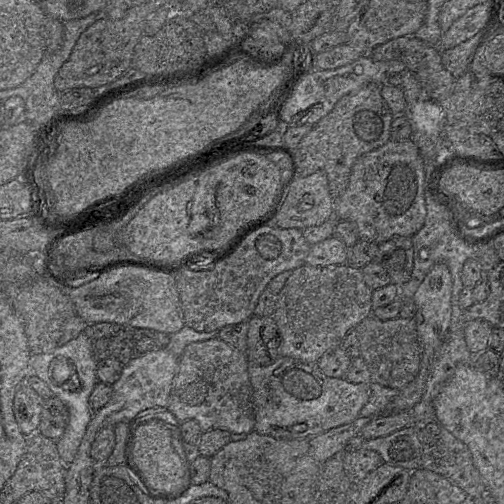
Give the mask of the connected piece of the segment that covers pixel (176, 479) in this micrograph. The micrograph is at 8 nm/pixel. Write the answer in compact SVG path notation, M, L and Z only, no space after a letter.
M163 420L148 422L136 426L130 437L133 463L153 489L163 492L178 490L182 485L184 475L182 461L171 442L170 430L176 431L172 423Z

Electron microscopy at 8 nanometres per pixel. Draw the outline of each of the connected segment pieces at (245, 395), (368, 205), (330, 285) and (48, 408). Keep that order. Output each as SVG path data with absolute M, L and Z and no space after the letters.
M220 338L188 344L179 357L167 409L180 424L196 420L203 431L224 429L231 434L249 434L255 428L253 389L248 373L248 359Z
M389 140L382 147L375 149L369 153L365 153L356 160L355 164L353 165L349 183L345 192L338 199L335 200L335 218L337 218L338 220L347 220L355 222L358 228L359 237L361 241L380 244L392 239L393 237L413 237L416 233L418 233L421 230L425 222L426 218L425 192L426 192L425 163L416 144L413 141L395 142Z
M304 264L294 270L291 276L286 281L284 287L278 294L277 306L272 315L280 336L279 357L287 356L299 360L304 363L317 363L326 352L336 347L341 347L343 340L347 334L354 330L366 317L373 312L371 297L372 290L365 284L363 279L362 270L359 268L351 267L349 264L336 265L336 266L311 266Z
M56 396L43 401L38 432L43 436L57 441L63 435L69 422L67 406Z

